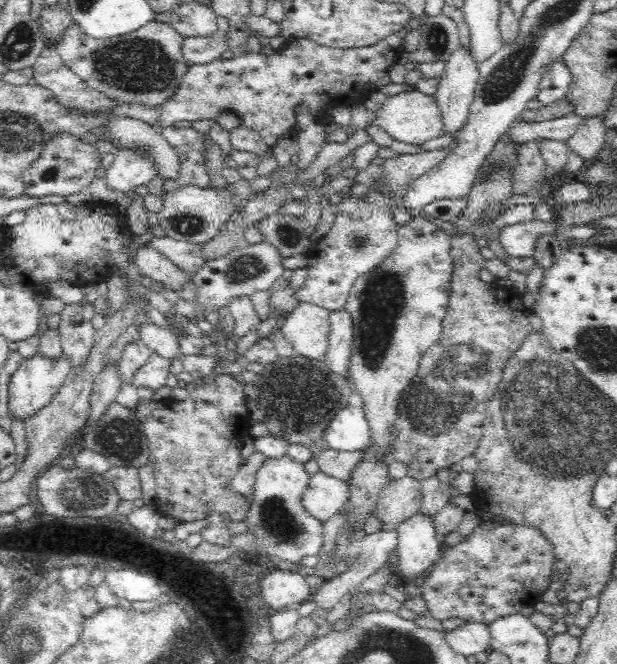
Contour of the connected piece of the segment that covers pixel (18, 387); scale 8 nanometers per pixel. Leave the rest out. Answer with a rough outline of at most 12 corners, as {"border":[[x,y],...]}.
{"border":[[63,354],[23,359],[8,384],[8,416],[48,406],[70,372]]}

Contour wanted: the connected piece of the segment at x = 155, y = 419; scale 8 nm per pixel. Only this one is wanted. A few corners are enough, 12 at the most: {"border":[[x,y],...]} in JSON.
{"border":[[216,374],[184,401],[138,400],[152,505],[177,523],[242,521],[227,488],[250,425]]}

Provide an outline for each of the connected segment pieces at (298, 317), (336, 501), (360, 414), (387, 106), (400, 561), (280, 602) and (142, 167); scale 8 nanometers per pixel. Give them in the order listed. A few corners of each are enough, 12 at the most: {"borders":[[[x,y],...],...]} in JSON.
{"borders":[[[299,302],[279,326],[298,355],[324,360],[330,314]],[[319,471],[309,477],[303,508],[325,522],[340,513],[347,481]],[[353,391],[324,430],[328,448],[371,444],[364,403]],[[435,96],[388,97],[375,124],[420,146],[444,134]],[[418,512],[395,530],[395,574],[422,580],[440,559],[434,520]],[[295,569],[262,576],[258,588],[271,612],[299,606],[312,596]],[[120,148],[101,173],[125,194],[158,177],[149,154]]]}

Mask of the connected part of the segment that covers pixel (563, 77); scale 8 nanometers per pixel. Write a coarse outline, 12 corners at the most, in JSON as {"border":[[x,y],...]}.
{"border":[[563,60],[542,72],[535,100],[565,99],[571,75]]}

